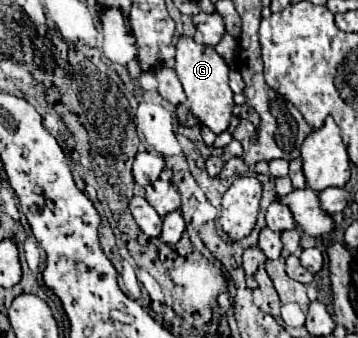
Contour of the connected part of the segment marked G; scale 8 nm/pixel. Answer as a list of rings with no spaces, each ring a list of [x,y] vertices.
[[[180,36],[178,44],[176,44],[176,74],[184,86],[192,114],[204,126],[208,126],[214,134],[224,132],[232,118],[232,108],[234,108],[232,96],[234,94],[228,86],[228,72],[230,72],[228,64],[212,46],[198,44],[198,42],[194,42],[194,38]]]

